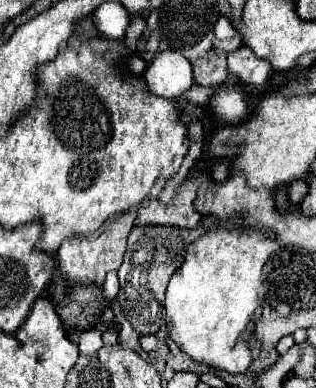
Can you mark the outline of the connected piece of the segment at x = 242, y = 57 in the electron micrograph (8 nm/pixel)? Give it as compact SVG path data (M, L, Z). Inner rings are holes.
M241 46L227 54L227 70L241 86L263 86L271 74L271 64L257 58L249 46Z

